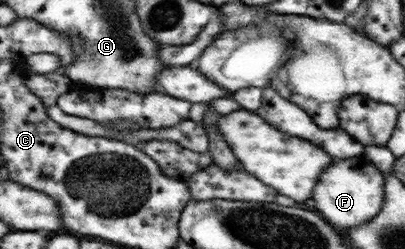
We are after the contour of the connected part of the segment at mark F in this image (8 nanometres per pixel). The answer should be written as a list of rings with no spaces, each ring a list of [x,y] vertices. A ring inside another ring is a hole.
[[[364,154],[353,159],[341,159],[327,169],[323,181],[319,181],[319,189],[315,189],[313,201],[317,203],[317,211],[327,217],[327,221],[337,227],[357,227],[371,221],[383,207],[385,201],[385,178],[382,171]]]

